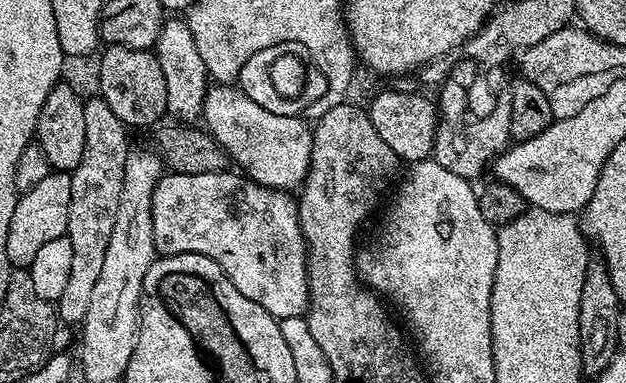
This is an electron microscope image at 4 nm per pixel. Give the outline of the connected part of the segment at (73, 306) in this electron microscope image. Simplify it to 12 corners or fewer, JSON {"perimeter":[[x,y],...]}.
{"perimeter":[[103,97],[82,115],[59,320],[84,320],[114,231],[129,130]]}

